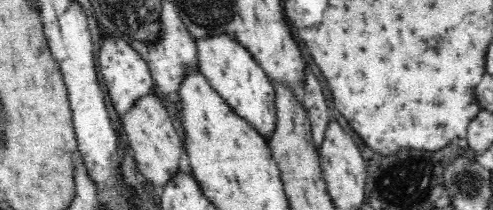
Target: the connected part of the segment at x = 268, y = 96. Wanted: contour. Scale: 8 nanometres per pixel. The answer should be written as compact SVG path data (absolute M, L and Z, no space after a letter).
M214 35L196 40L198 52L199 71L209 81L210 87L222 97L234 113L237 113L244 121L247 121L258 133L268 142L270 135L276 129L276 112L275 112L275 93L272 81L265 74L261 65L252 57L251 53L245 47L242 47L233 37L229 35Z

